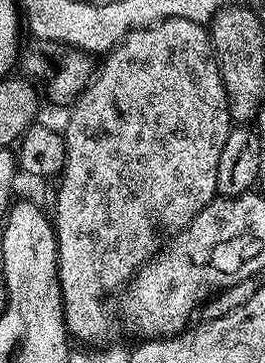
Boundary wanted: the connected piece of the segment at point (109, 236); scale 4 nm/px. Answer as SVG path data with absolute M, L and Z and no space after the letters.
M166 17L154 25L145 25L143 29L133 29L124 36L123 41L114 49L103 54L101 63L95 70L92 82L86 86L80 96L72 102L68 113L68 126L62 129L64 139L64 171L59 174L60 198L56 201L56 217L54 213L54 228L56 230L56 259L60 266L60 290L64 296L64 322L69 334L80 341L85 341L88 347L104 347L116 333L116 321L108 314L106 306L100 302L103 293L123 290L131 281L133 275L144 266L145 261L156 256L165 248L166 242L177 233L187 229L189 223L217 196L216 180L218 179L218 158L222 156L222 146L226 143L226 135L234 127L234 122L228 110L228 93L220 78L220 69L216 65L216 54L212 51L212 39L207 28L199 21L182 19L181 17Z

